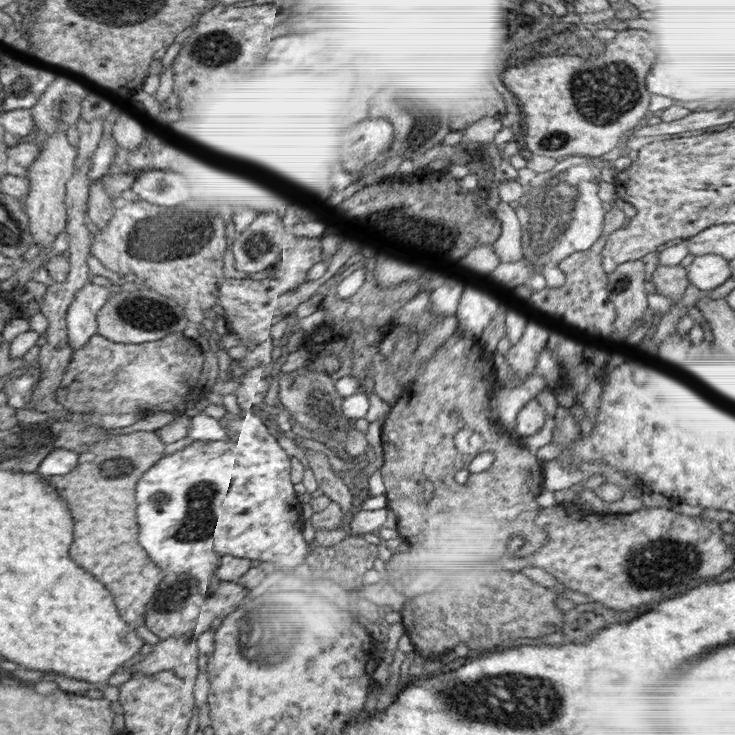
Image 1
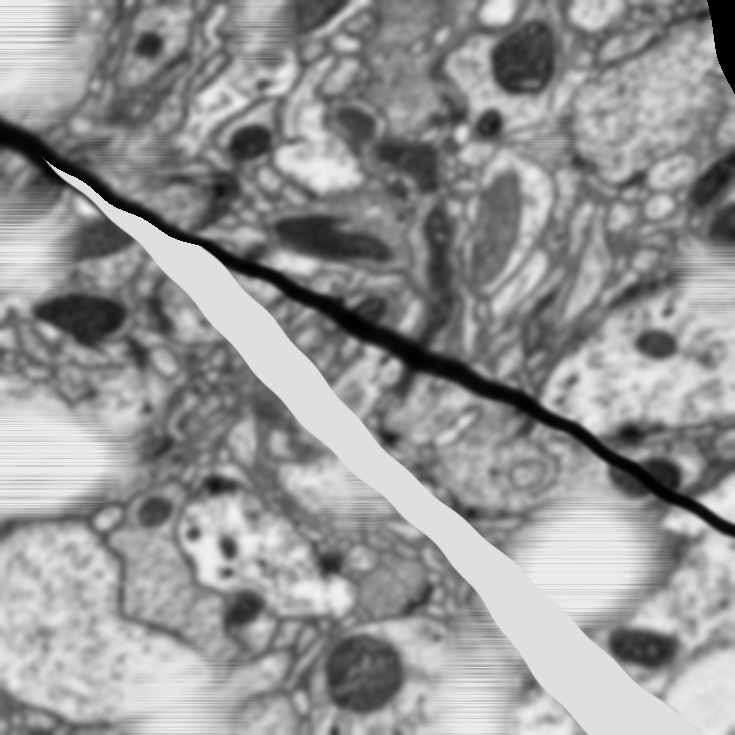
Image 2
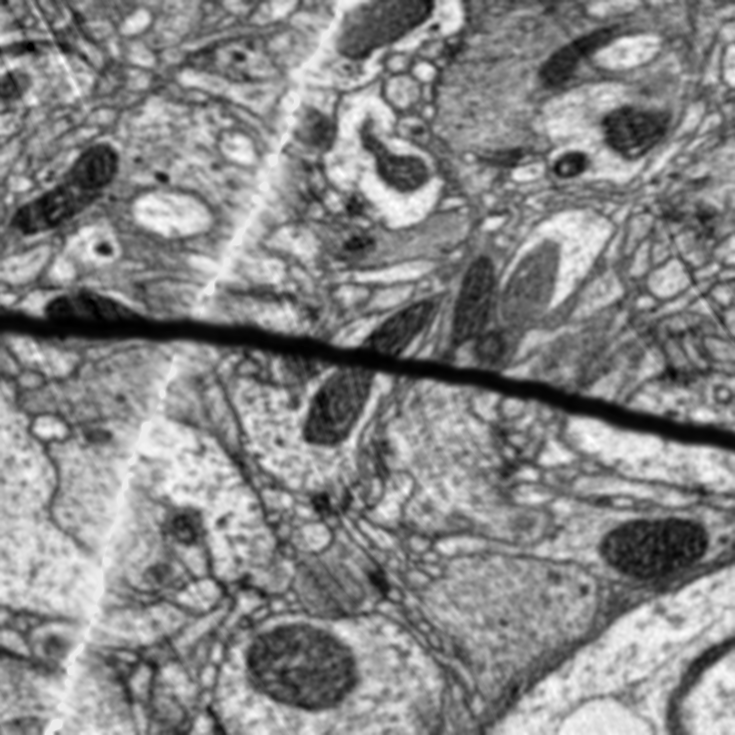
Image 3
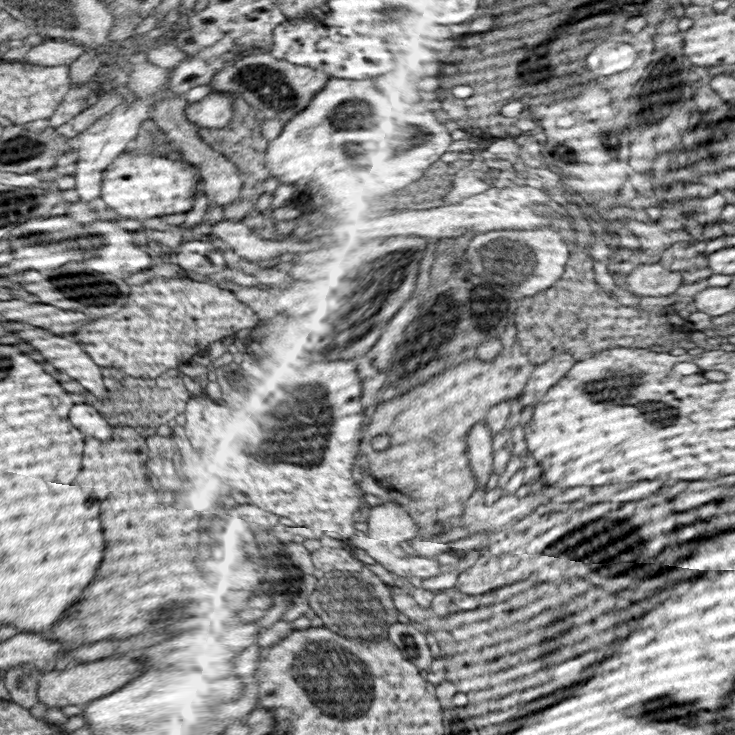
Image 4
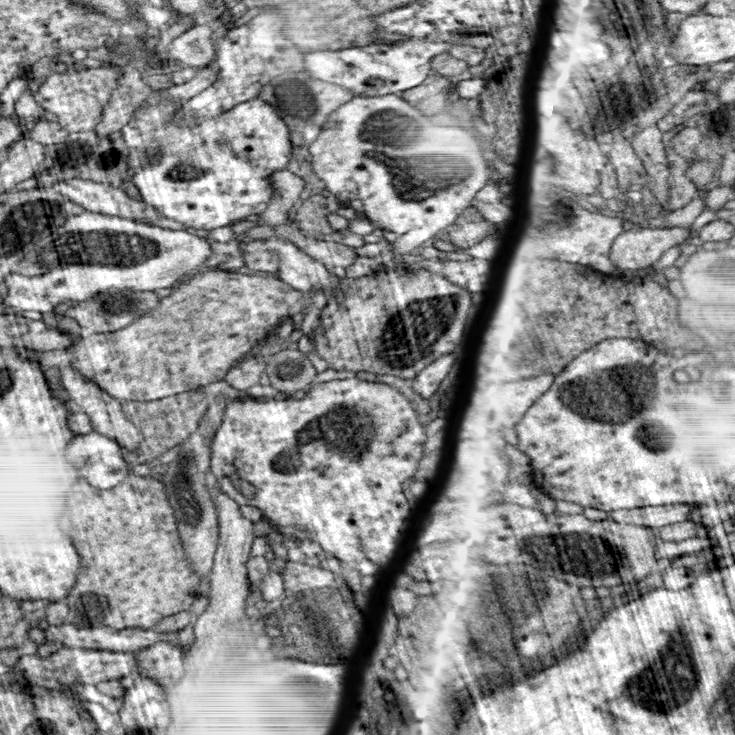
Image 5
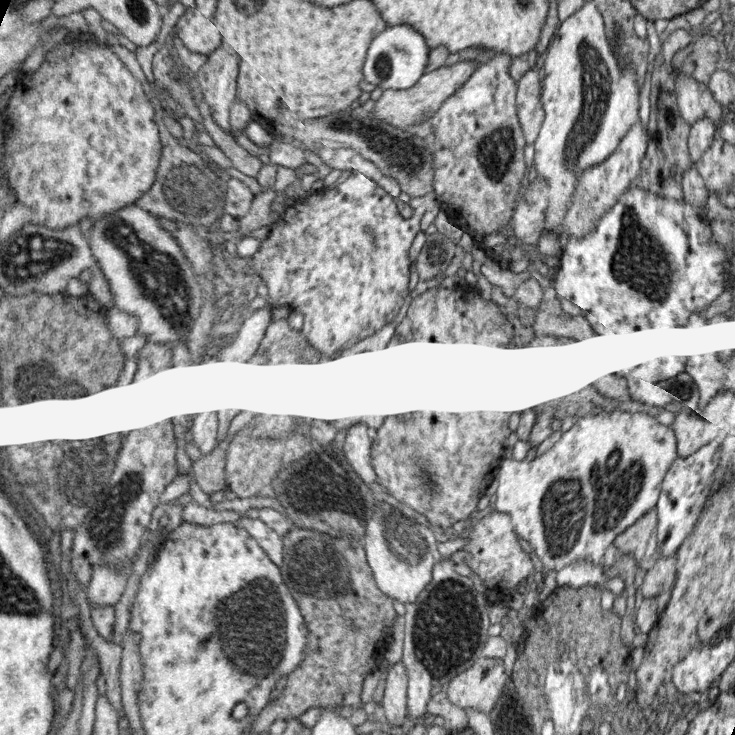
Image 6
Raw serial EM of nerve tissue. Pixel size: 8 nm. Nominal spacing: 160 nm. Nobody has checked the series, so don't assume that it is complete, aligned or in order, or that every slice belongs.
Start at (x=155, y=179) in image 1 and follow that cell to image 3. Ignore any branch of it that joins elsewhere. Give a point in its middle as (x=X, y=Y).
(x=165, y=216)

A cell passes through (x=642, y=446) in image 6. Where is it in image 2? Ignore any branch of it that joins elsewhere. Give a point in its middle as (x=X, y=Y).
(x=321, y=162)

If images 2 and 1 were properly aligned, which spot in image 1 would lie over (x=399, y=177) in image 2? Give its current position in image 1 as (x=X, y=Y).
(x=454, y=163)

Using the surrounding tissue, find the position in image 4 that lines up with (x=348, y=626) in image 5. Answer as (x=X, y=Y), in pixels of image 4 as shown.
(x=367, y=611)

